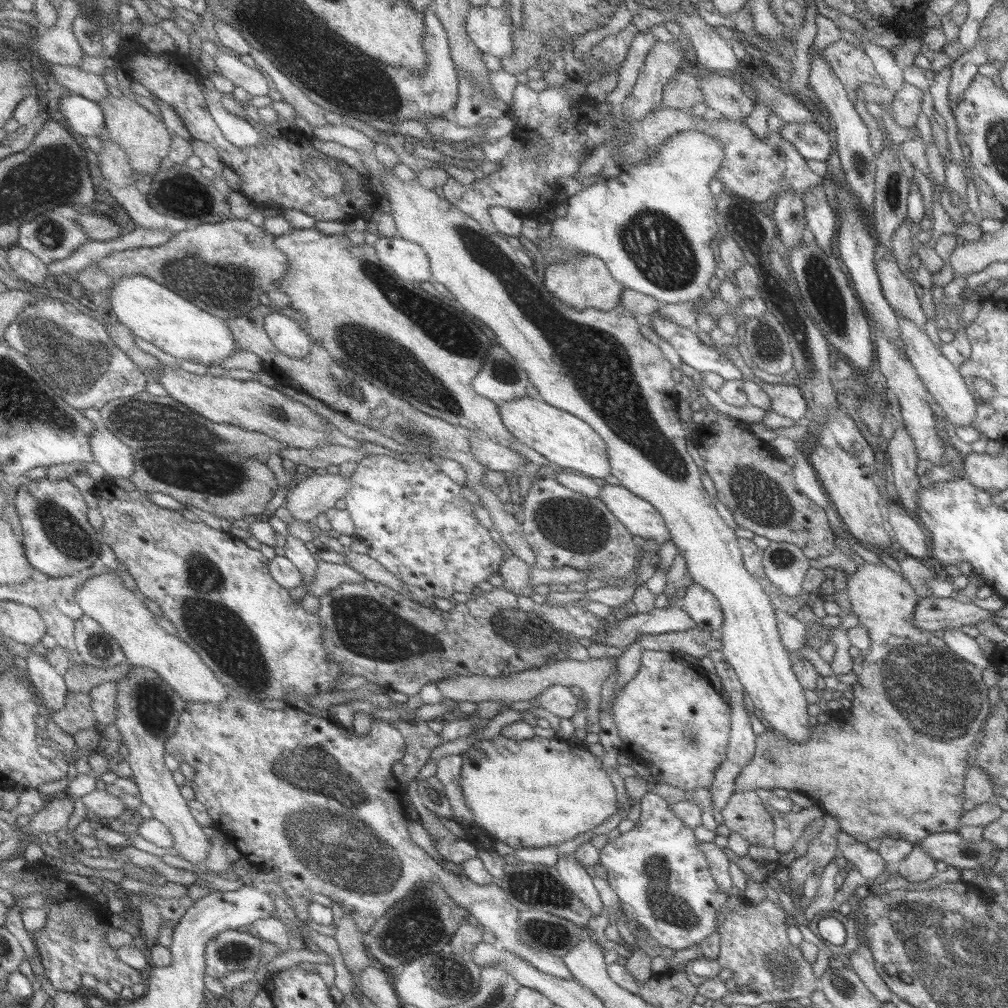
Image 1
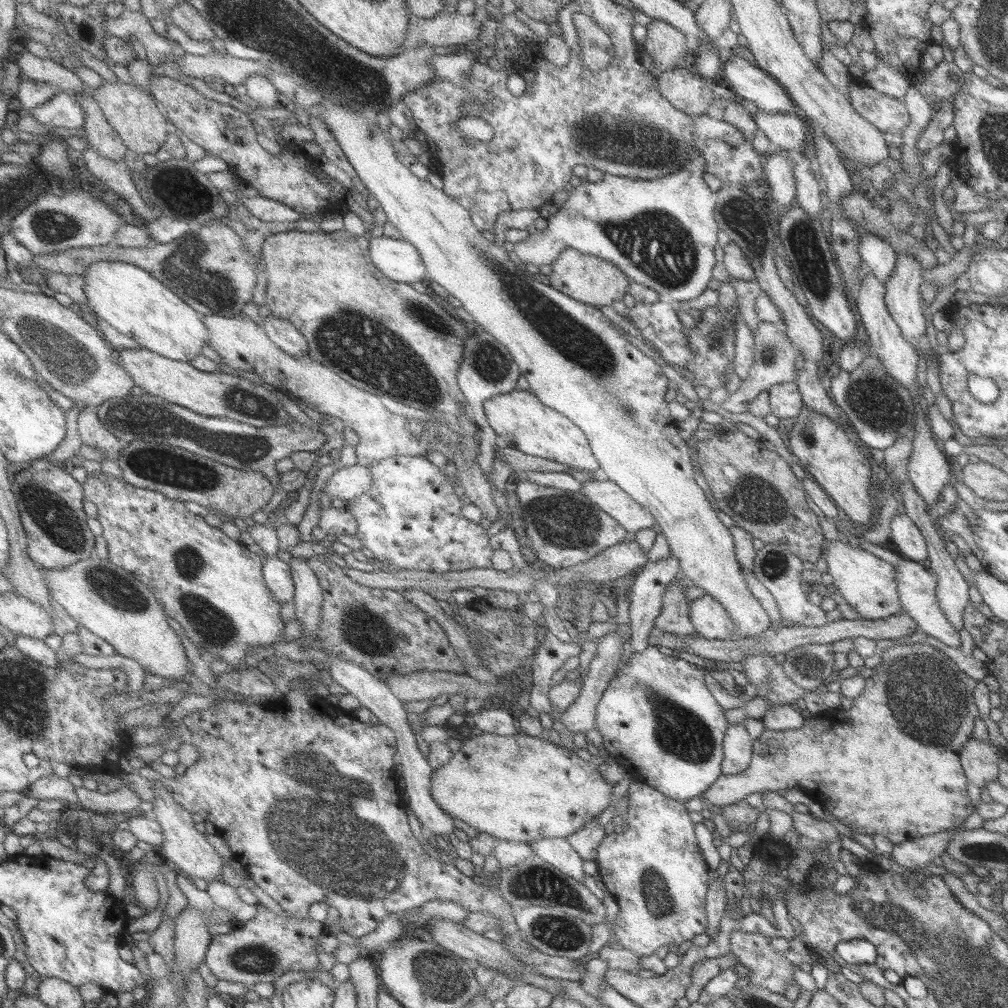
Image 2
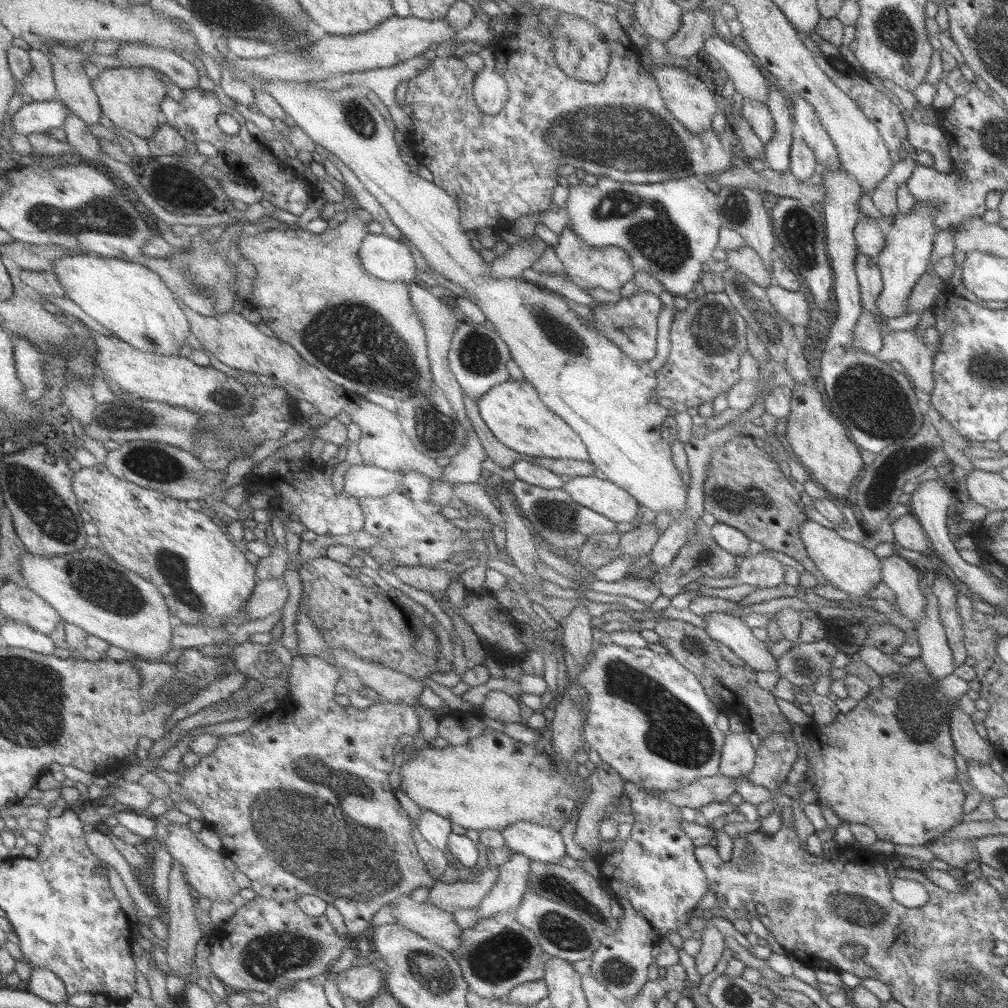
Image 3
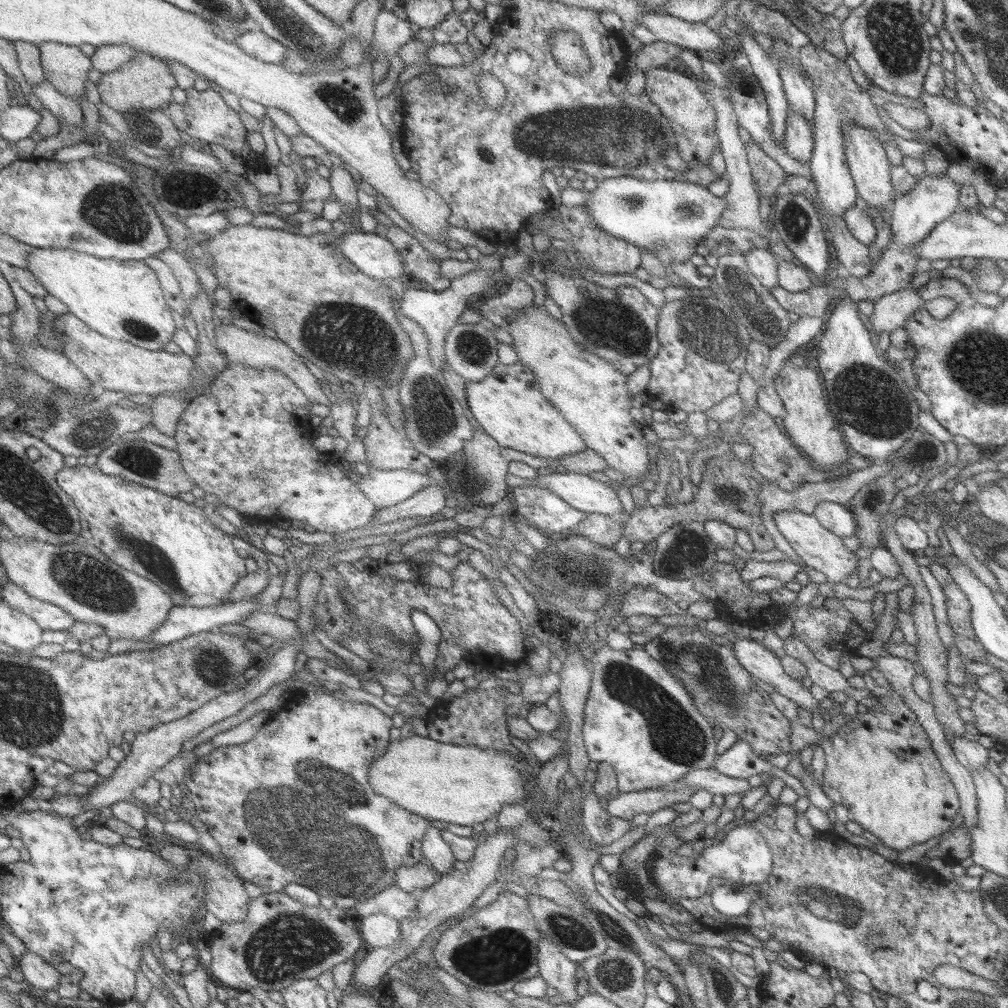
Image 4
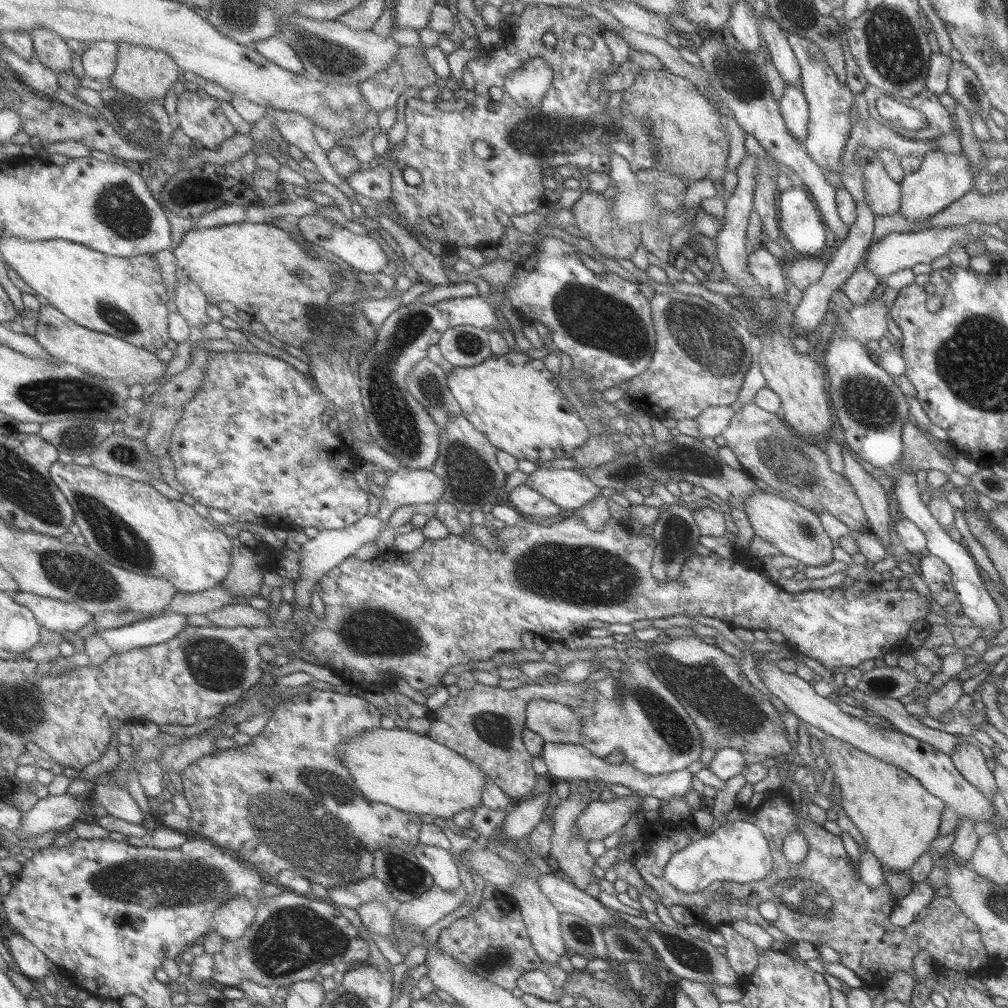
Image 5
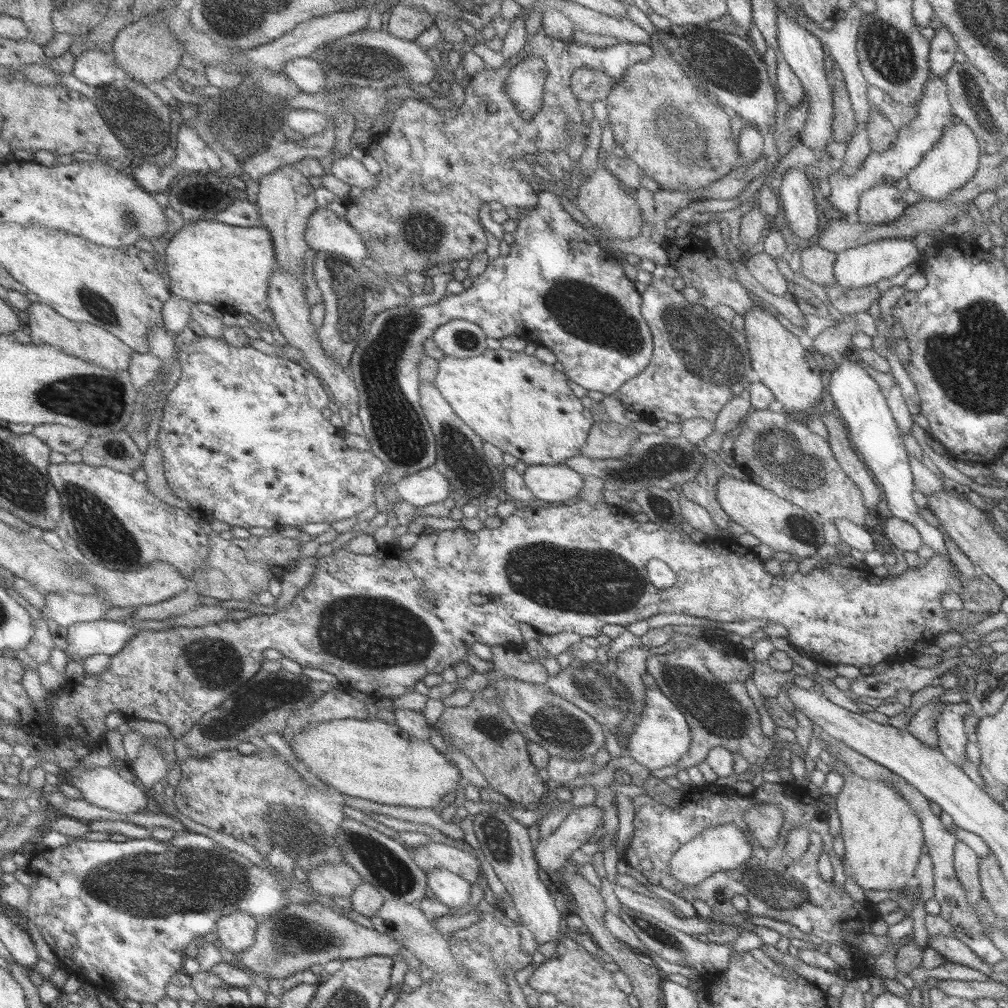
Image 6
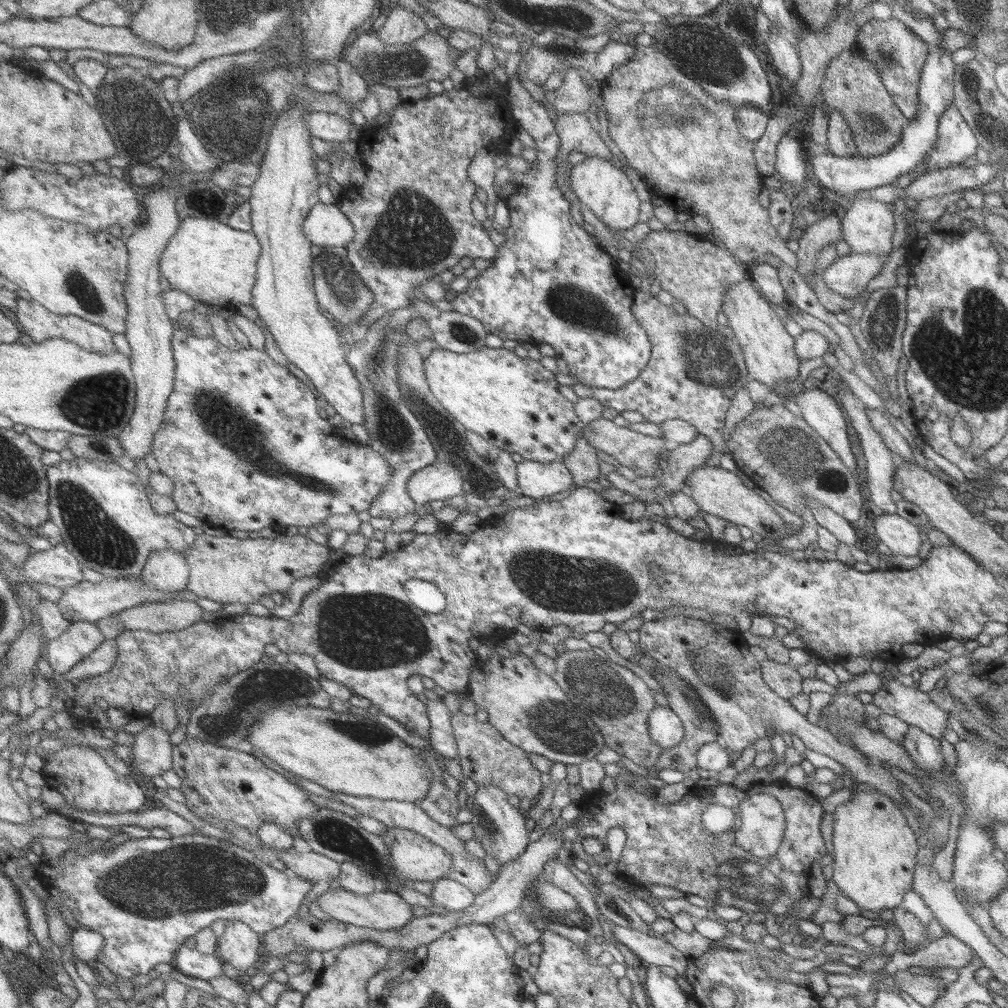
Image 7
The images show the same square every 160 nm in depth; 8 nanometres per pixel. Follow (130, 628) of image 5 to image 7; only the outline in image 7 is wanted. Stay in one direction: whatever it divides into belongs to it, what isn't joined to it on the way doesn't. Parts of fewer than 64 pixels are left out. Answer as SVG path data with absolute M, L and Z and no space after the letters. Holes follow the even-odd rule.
M75 622L59 638L48 642L46 657L53 670L63 675L103 643L105 636L101 634L99 626L91 622Z

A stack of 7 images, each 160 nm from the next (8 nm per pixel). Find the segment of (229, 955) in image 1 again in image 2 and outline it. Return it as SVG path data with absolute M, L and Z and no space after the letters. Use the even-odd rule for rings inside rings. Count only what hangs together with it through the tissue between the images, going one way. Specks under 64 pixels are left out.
M258 905L258 913L255 918L248 920L244 927L234 928L230 933L215 935L210 947L206 951L206 965L212 974L219 980L227 982L240 982L244 986L253 988L259 982L276 982L287 972L314 972L317 968L317 946L323 934L328 934L324 922L308 918L294 916L285 911L289 917L275 915L271 909Z

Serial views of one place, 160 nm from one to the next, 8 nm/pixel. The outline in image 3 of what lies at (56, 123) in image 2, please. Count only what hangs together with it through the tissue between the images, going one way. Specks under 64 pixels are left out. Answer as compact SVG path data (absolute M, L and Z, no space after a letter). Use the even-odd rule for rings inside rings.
M61 100L23 104L11 117L15 133L25 137L33 133L49 133L53 128L64 128L70 110Z

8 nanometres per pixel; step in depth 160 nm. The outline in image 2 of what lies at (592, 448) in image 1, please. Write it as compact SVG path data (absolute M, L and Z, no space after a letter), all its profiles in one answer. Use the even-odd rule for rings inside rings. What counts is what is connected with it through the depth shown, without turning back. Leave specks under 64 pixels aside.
M514 390L509 394L498 394L484 405L490 425L504 441L501 445L560 462L576 471L598 473L598 461L590 450L586 435L570 418L543 404L533 391Z

